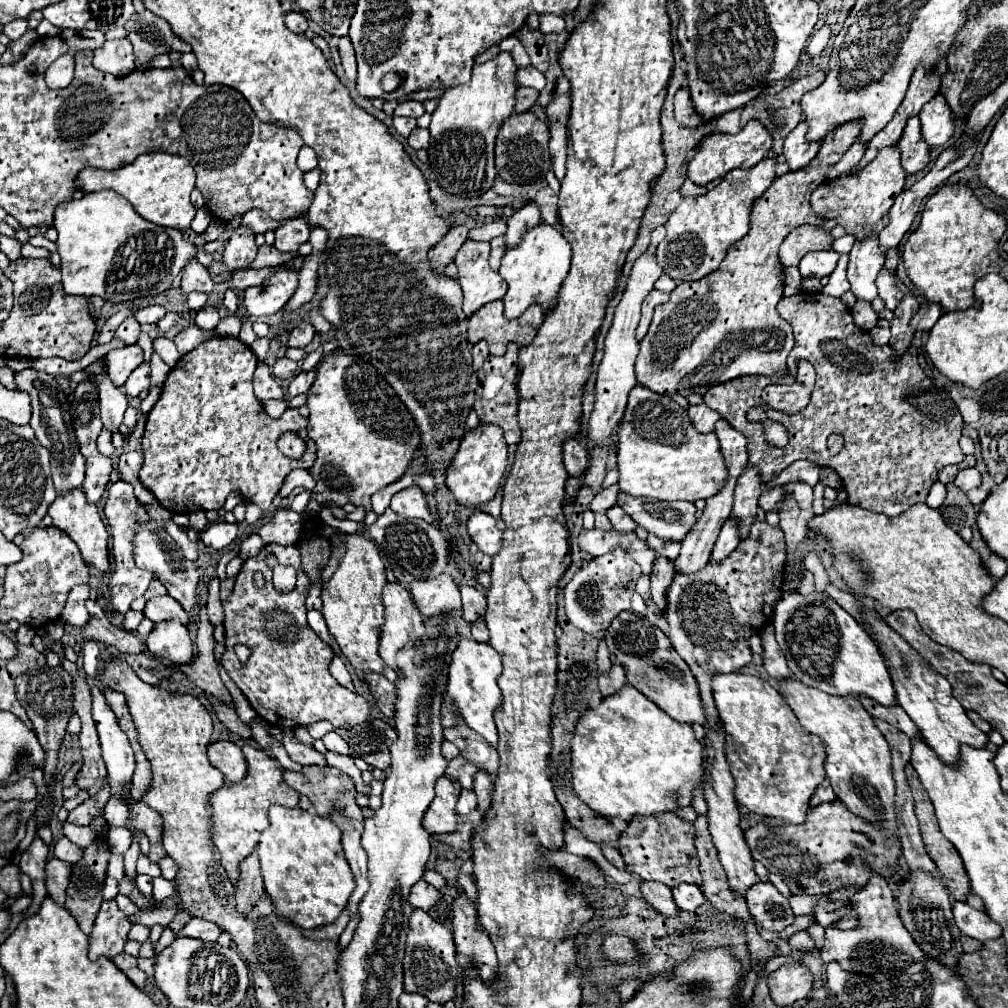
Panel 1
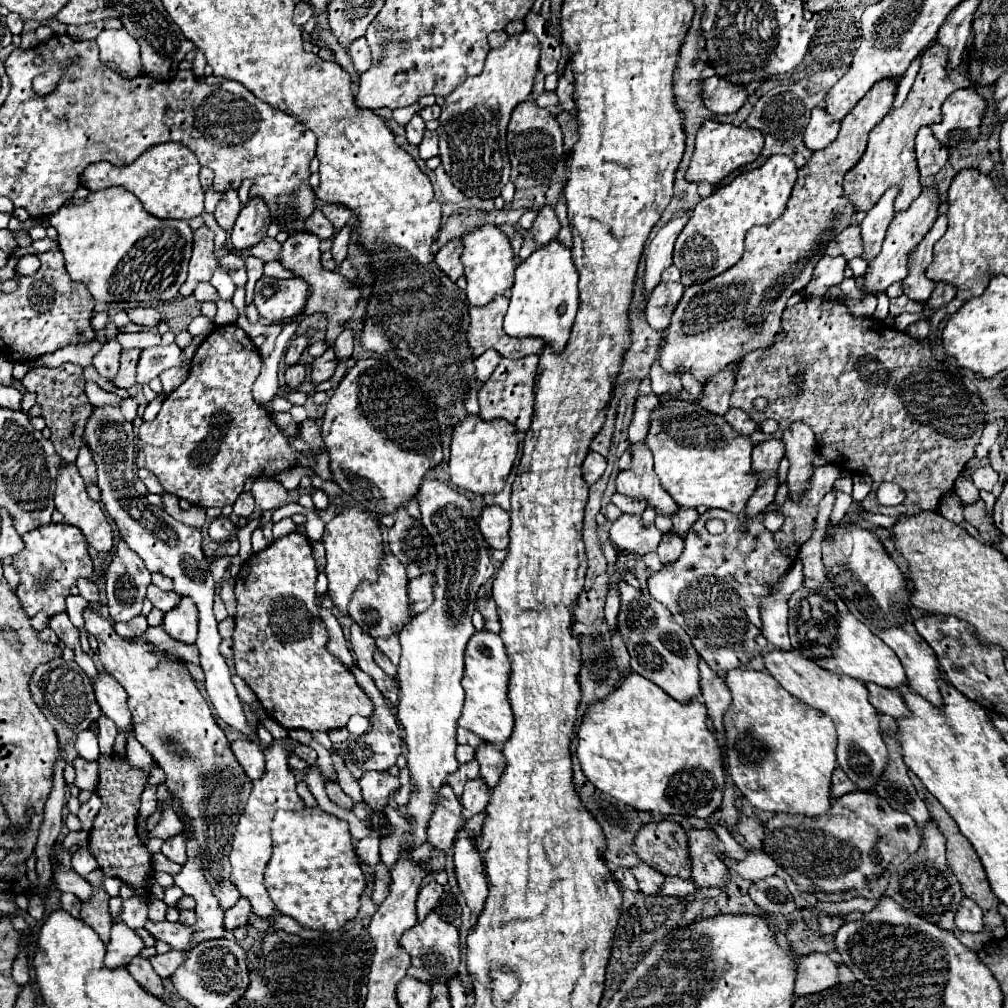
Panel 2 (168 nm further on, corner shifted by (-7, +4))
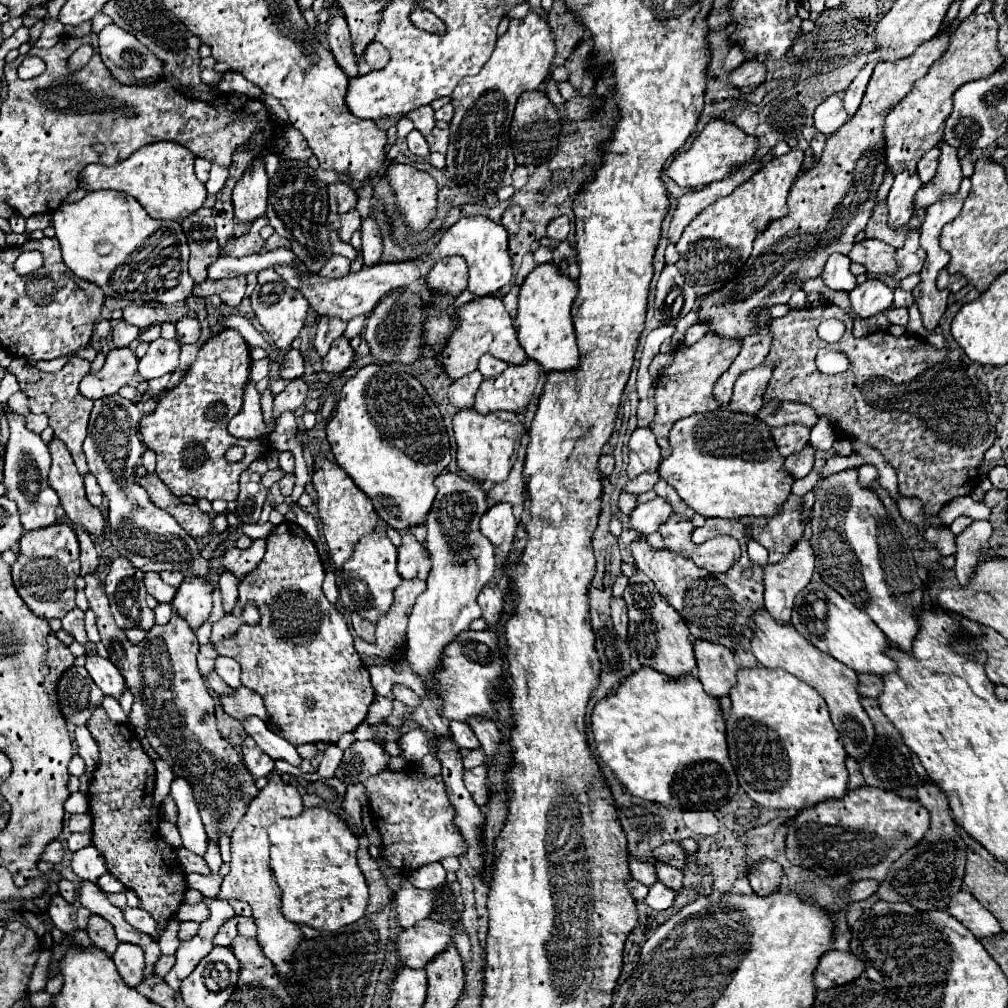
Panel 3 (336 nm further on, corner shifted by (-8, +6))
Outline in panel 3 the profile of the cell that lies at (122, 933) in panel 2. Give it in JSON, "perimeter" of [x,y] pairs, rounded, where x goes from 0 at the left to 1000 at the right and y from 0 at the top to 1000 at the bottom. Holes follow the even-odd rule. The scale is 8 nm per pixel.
{"perimeter":[[[117,937],[117,942],[111,946],[111,952],[121,968],[121,972],[135,980],[139,972],[143,972],[143,944],[139,938],[133,937]]]}

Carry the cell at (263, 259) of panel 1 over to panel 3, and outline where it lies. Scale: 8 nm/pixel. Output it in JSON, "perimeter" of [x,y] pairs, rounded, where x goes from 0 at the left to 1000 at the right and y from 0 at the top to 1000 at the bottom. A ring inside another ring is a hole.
{"perimeter":[[[264,213],[255,216],[248,227],[246,232],[240,232],[236,236],[230,236],[226,242],[222,242],[218,248],[222,254],[248,254],[248,252],[256,252],[258,246],[262,244],[262,238],[258,236],[258,226],[266,223],[267,219]]]}

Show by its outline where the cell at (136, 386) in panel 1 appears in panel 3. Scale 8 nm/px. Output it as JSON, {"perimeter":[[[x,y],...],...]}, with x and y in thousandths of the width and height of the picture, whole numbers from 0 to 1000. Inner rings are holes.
{"perimeter":[[[157,335],[149,341],[143,355],[137,359],[137,371],[143,377],[159,375],[163,371],[177,369],[179,363],[179,341],[173,337]]]}

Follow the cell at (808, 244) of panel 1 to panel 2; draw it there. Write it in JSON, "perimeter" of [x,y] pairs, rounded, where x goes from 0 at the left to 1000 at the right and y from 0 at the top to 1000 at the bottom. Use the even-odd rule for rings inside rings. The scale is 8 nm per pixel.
{"perimeter":[[[840,224],[840,228],[832,230],[828,234],[828,238],[824,238],[820,244],[818,244],[818,252],[822,254],[830,254],[830,252],[836,252],[840,258],[848,256],[848,254],[854,254],[856,252],[856,242],[854,242],[854,228],[852,224]]]}

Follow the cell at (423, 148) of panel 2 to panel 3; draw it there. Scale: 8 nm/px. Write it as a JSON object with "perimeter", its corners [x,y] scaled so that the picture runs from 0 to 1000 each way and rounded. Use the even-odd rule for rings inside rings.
{"perimeter":[[[431,127],[431,129],[423,135],[423,139],[425,139],[425,143],[427,143],[427,149],[429,149],[429,151],[442,153],[442,149],[444,149],[444,141],[446,141],[446,131],[444,131],[444,129]]]}

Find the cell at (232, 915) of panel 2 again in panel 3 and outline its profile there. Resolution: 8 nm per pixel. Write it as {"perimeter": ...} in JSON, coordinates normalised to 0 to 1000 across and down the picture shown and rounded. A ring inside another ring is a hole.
{"perimeter":[[[228,911],[218,919],[218,925],[212,929],[212,938],[228,938],[228,935],[232,933],[234,927],[236,927],[234,925],[234,911]]]}

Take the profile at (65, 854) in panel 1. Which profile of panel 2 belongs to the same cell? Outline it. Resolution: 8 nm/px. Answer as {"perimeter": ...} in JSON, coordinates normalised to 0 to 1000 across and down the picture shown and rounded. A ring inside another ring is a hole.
{"perimeter":[[[78,841],[78,843],[72,847],[70,857],[72,857],[72,863],[74,863],[78,869],[82,869],[82,871],[84,871],[88,865],[92,865],[92,863],[98,861],[98,859],[96,859],[96,853],[88,847],[86,841]]]}

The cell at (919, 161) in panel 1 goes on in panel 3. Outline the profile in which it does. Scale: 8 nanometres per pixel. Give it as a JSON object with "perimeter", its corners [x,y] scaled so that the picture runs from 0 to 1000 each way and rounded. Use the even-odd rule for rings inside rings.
{"perimeter":[[[925,147],[925,149],[921,149],[921,151],[913,157],[913,161],[911,161],[911,175],[913,175],[913,179],[915,179],[917,183],[925,181],[925,175],[929,175],[931,155],[933,155],[933,151],[931,151],[929,147]]]}

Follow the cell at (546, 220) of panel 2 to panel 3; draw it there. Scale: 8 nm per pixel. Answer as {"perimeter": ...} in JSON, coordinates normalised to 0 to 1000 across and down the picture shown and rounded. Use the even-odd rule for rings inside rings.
{"perimeter":[[[554,214],[544,222],[544,236],[546,238],[558,240],[558,238],[562,238],[563,230],[565,230],[565,218],[562,214]]]}

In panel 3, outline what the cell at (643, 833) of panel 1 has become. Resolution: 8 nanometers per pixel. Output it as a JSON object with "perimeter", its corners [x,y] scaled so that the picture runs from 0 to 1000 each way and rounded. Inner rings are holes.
{"perimeter":[[[651,855],[649,859],[651,859],[651,865],[653,865],[653,873],[661,881],[667,881],[669,885],[673,885],[677,881],[677,863],[671,863],[665,857],[657,857],[657,855]]]}

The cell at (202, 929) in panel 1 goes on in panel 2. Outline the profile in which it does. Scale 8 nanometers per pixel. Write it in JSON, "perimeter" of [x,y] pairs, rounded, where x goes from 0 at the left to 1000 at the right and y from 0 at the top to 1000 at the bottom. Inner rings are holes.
{"perimeter":[[[146,915],[144,923],[154,929],[156,933],[162,933],[172,938],[172,942],[184,942],[189,938],[189,933],[193,929],[193,923],[189,919],[180,919],[180,915]]]}

